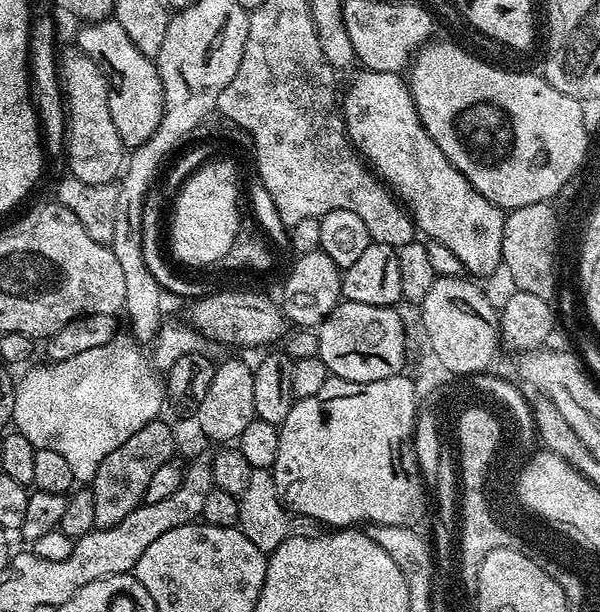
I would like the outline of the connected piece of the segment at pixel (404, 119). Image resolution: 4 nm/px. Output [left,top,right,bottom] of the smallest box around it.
[341,69,505,277]

